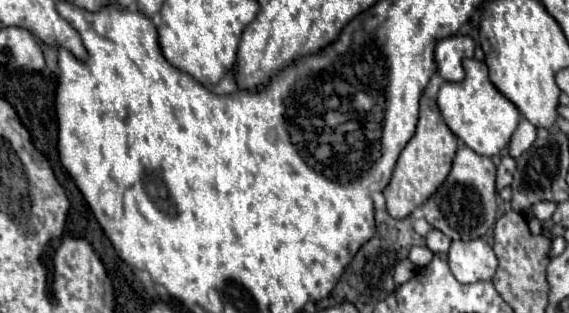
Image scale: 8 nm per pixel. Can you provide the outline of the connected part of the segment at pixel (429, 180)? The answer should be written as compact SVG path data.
M423 95L421 107L419 107L417 131L411 137L411 141L405 145L405 149L401 151L397 165L393 169L391 181L383 189L389 215L395 219L405 219L413 213L415 207L421 207L435 193L435 189L445 181L445 177L451 169L455 151L457 151L457 137L451 133L451 129L441 119L435 99Z

